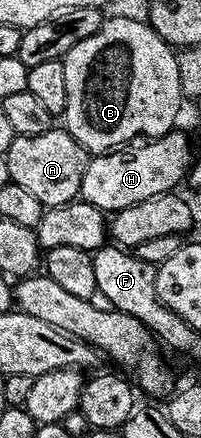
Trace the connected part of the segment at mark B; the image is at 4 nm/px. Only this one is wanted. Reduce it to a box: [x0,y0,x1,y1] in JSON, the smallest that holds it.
[61,16,184,154]

